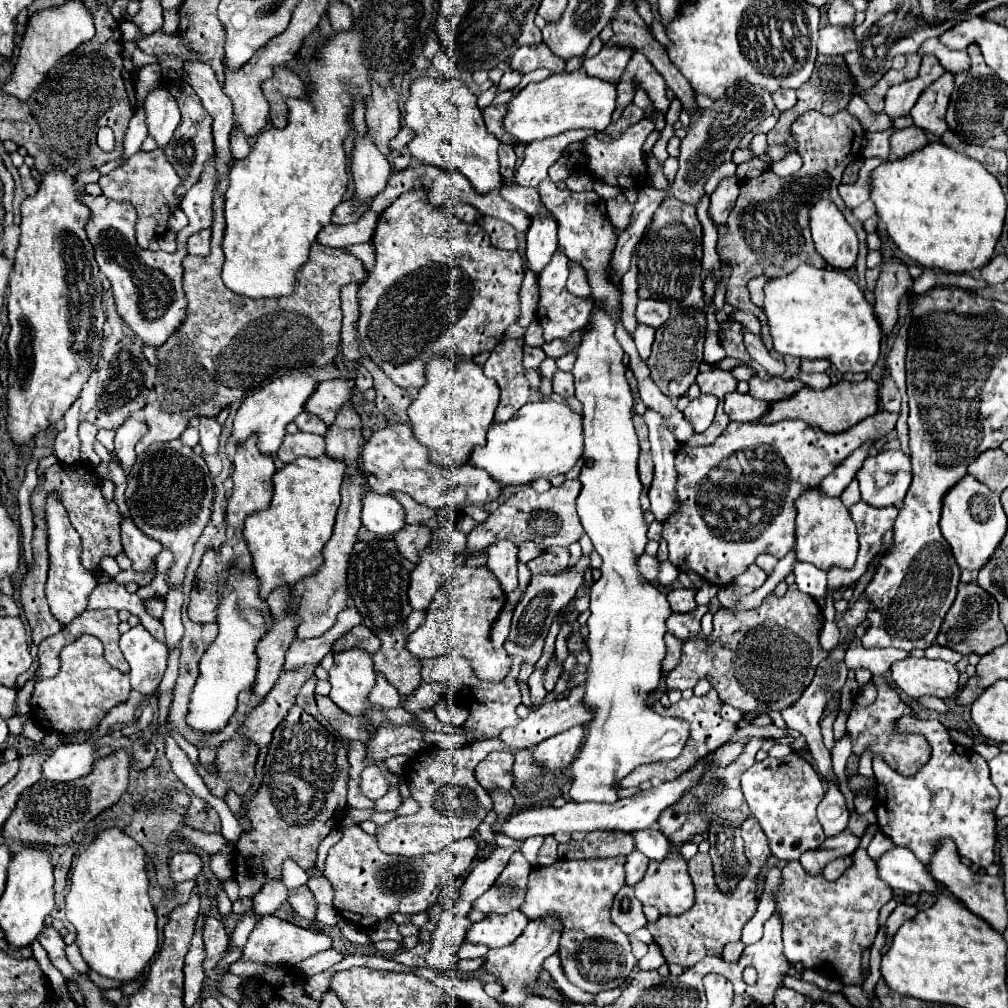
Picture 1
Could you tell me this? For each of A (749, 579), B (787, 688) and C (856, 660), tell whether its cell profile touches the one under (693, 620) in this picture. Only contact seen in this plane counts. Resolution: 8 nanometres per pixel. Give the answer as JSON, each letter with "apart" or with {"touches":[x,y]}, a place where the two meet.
{"A":"apart","B":{"touches":[691,637]},"C":"apart"}

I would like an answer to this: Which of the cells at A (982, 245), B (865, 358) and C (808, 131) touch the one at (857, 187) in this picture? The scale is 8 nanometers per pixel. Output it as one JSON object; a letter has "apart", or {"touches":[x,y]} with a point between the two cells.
{"A":{"touches":[869,179]},"B":"apart","C":{"touches":[839,194]}}

